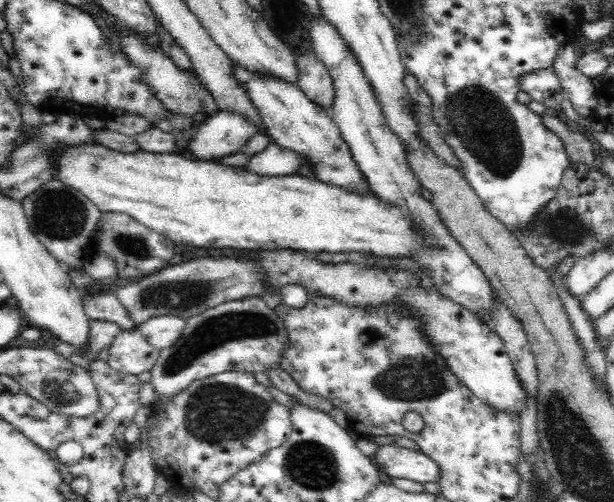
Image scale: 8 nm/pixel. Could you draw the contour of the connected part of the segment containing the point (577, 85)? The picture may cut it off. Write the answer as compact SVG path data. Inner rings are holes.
M562 44L556 51L552 68L574 110L580 117L593 118L597 104L597 89L590 79L576 68L579 52L572 44Z

